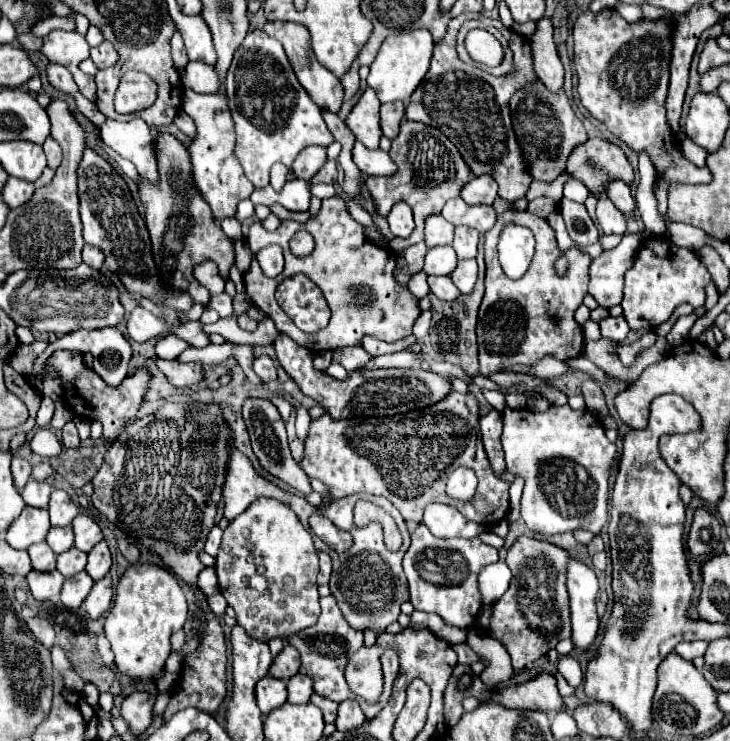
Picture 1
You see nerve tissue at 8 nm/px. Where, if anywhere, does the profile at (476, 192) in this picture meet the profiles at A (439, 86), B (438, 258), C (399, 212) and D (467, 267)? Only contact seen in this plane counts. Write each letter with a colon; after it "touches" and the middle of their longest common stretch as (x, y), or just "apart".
A: touches (491, 177)
B: apart
C: apart
D: apart

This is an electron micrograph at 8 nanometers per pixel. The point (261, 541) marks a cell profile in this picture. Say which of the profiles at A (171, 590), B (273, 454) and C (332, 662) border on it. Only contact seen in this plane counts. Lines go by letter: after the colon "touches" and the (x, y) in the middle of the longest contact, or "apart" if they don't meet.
A: apart
B: apart
C: touches (310, 625)

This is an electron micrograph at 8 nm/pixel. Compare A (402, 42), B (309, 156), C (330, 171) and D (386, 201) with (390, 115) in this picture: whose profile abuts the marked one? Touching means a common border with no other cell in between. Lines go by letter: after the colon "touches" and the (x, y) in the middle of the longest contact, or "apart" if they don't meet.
A: touches (394, 101)
B: apart
C: apart
D: touches (398, 129)

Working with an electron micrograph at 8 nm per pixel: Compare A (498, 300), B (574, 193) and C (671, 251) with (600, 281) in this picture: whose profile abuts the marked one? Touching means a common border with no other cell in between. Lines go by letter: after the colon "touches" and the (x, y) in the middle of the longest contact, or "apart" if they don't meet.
A: touches (588, 276)
B: apart
C: touches (626, 271)

